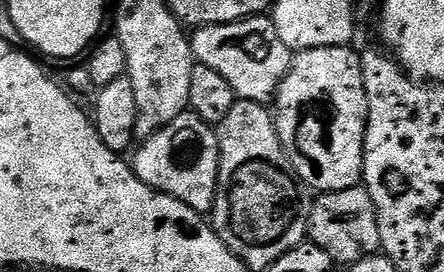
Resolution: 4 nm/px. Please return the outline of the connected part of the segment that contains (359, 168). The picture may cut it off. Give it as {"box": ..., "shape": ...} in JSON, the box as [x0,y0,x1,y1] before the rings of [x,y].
{"box":[273,46,367,193],"shape":[[[325,46],[324,48],[306,48],[298,53],[291,61],[291,68],[285,74],[278,92],[273,101],[273,115],[275,118],[275,129],[281,138],[281,146],[293,166],[296,176],[308,189],[316,188],[316,193],[336,192],[337,190],[349,190],[358,188],[363,184],[363,143],[367,133],[367,95],[365,94],[365,78],[361,74],[361,55],[354,52],[351,46]]]}

